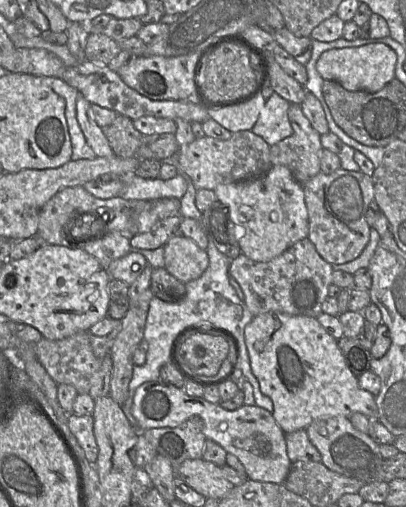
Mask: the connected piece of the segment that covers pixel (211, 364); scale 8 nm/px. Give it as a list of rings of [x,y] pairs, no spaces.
[[[194,333],[181,341],[177,359],[182,368],[194,375],[214,379],[229,353],[229,343],[222,335]]]

